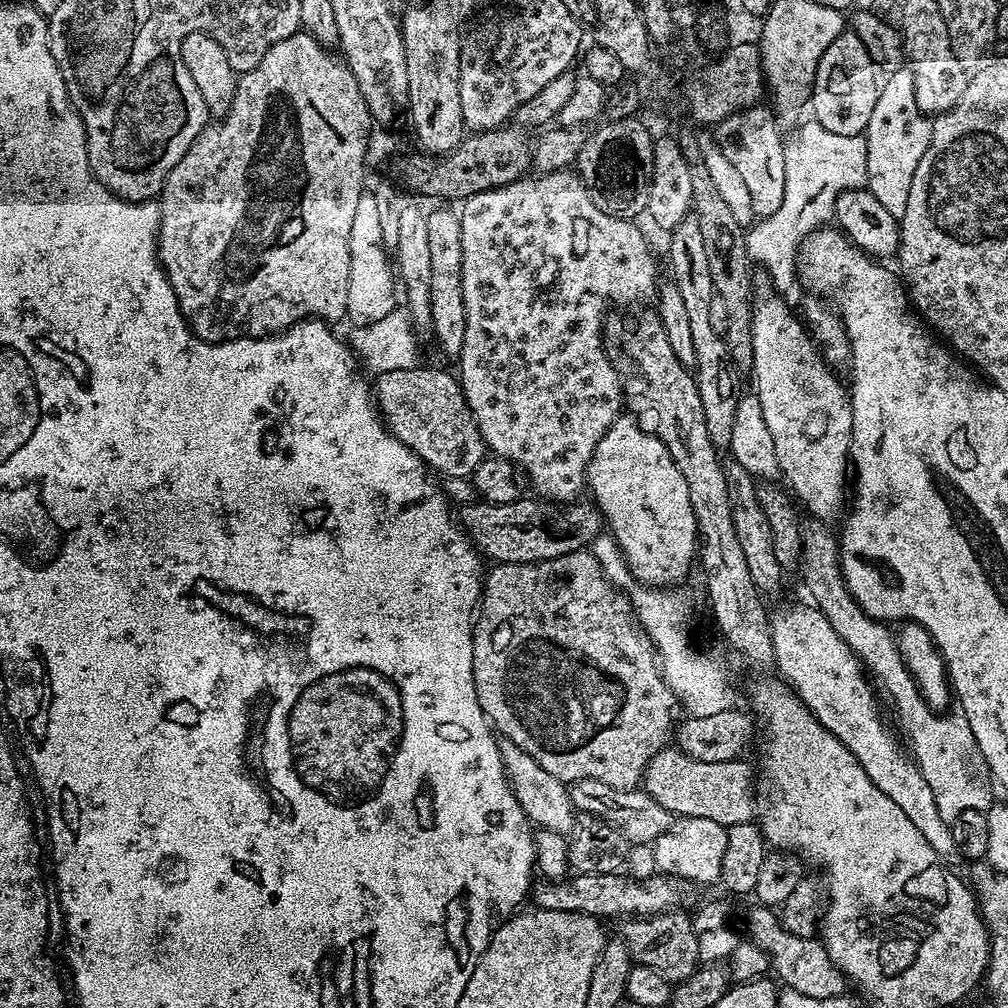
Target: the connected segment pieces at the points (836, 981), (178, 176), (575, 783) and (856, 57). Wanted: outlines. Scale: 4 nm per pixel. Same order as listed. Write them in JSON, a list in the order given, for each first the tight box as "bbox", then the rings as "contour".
[{"bbox":[747,903,850,998],"contour":[[[753,903],[751,907],[748,912],[747,939],[753,940],[768,952],[771,971],[774,976],[776,972],[775,979],[784,988],[798,990],[798,994],[806,994],[806,998],[830,998],[845,995],[849,991],[850,985],[845,974],[832,962],[823,939],[790,934],[790,930],[782,926],[779,915],[773,909],[758,903]]]},{"bbox":[156,30,374,342],"contour":[[[303,30],[270,46],[262,62],[237,79],[236,93],[228,112],[205,124],[188,153],[178,162],[178,166],[174,166],[174,170],[170,170],[164,187],[158,193],[160,229],[156,235],[156,254],[160,257],[164,273],[168,275],[180,313],[193,332],[203,340],[219,342],[237,340],[240,336],[270,336],[285,332],[291,324],[309,318],[319,318],[325,322],[345,319],[350,290],[350,225],[354,223],[358,198],[366,190],[365,156],[374,121],[358,86],[358,78],[339,55],[331,56],[328,52],[331,51],[319,44],[312,33]]]},{"bbox":[570,778,673,845],"contour":[[[582,778],[573,780],[570,784],[572,794],[572,806],[577,812],[589,812],[614,826],[627,838],[629,845],[655,844],[656,839],[673,822],[672,813],[666,810],[666,806],[660,806],[650,794],[636,788],[615,788],[606,782],[600,782],[598,778]]]},{"bbox":[811,30,881,135],"contour":[[[846,30],[826,46],[826,54],[822,54],[818,62],[816,81],[812,84],[811,115],[826,126],[826,130],[834,130],[834,134],[861,135],[867,129],[870,114],[874,114],[878,102],[881,81],[876,80],[876,75],[878,69],[870,54],[866,54],[866,46],[858,42],[851,30]]]}]

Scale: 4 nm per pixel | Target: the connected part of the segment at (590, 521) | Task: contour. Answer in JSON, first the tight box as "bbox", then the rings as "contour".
{"bbox":[458,498,602,564],"contour":[[[525,498],[501,504],[477,502],[463,505],[458,512],[458,523],[477,549],[487,559],[489,556],[489,561],[521,564],[587,549],[592,540],[601,535],[602,513],[595,503],[584,498],[565,504],[543,498]]]}

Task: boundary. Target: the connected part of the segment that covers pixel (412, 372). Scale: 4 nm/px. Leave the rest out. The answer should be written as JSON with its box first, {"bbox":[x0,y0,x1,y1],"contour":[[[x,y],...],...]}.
{"bbox":[374,368,486,477],"contour":[[[440,368],[386,370],[374,380],[374,399],[388,431],[441,477],[471,477],[484,461],[486,445],[459,379]]]}

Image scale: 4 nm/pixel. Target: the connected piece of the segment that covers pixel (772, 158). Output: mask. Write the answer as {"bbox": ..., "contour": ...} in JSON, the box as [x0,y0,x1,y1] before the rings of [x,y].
{"bbox":[714,106,786,217],"contour":[[[753,106],[734,112],[715,125],[714,135],[722,154],[742,174],[742,179],[750,189],[750,204],[757,217],[774,214],[782,206],[782,194],[786,194],[786,166],[784,165],[785,141],[780,140],[777,117],[771,107]]]}

